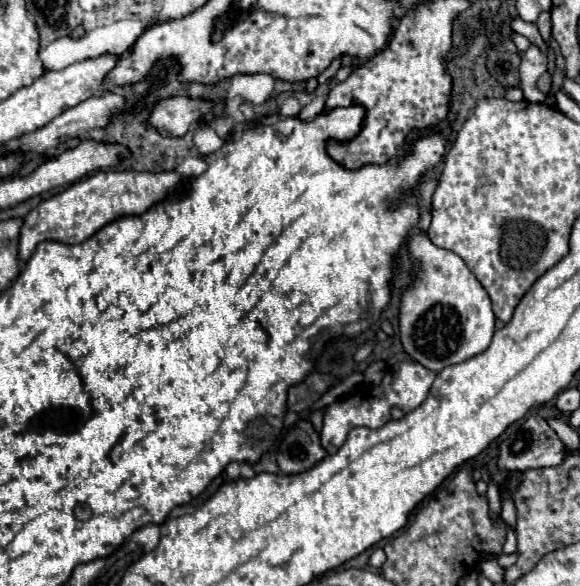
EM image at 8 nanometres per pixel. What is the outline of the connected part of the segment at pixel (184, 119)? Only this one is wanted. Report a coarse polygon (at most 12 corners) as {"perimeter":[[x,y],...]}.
{"perimeter":[[187,96],[161,100],[149,124],[163,136],[183,136],[211,102]]}

